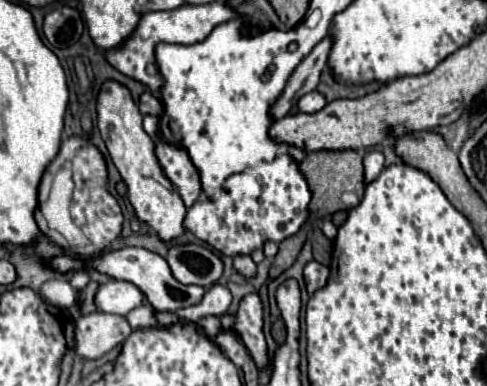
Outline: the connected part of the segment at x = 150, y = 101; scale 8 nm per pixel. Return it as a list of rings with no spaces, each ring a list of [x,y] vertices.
[[[144,92],[140,96],[140,112],[142,114],[152,114],[152,116],[160,116],[162,114],[162,104],[160,98],[152,92]]]

